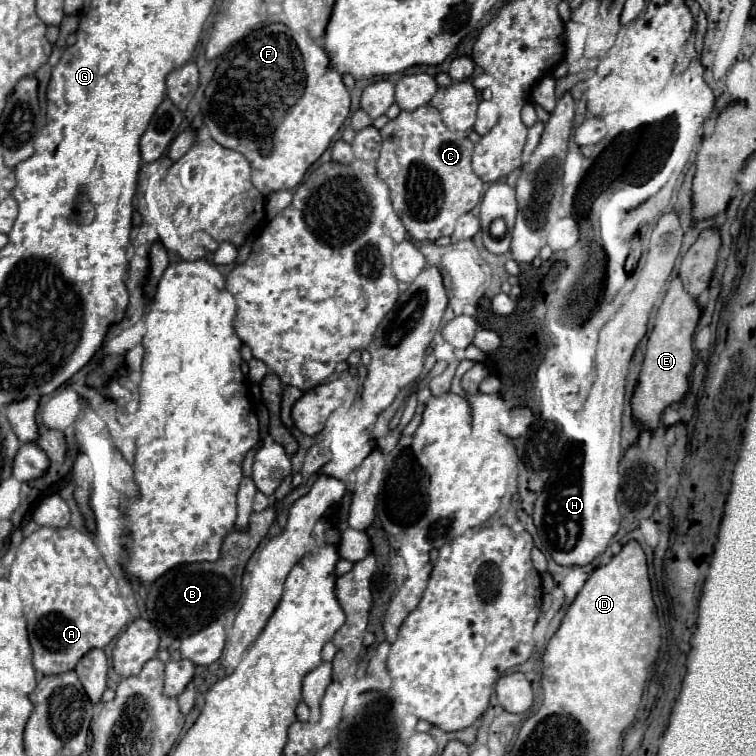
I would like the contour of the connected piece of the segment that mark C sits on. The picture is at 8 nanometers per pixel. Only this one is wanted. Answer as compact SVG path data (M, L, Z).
M421 105L415 111L401 111L381 129L381 137L383 145L377 159L377 173L389 185L393 209L409 235L415 241L437 241L443 235L451 235L455 231L455 221L479 203L483 191L483 181L471 169L471 139L463 133L449 131L447 125L443 125L441 113L431 105Z

